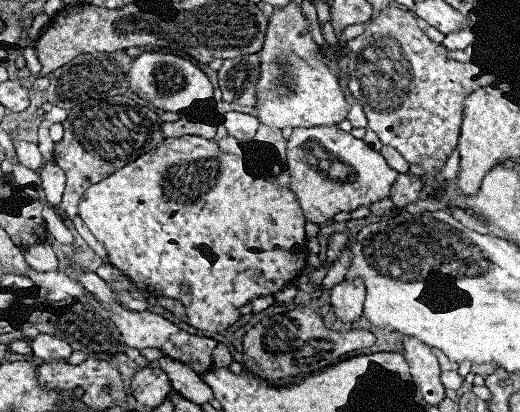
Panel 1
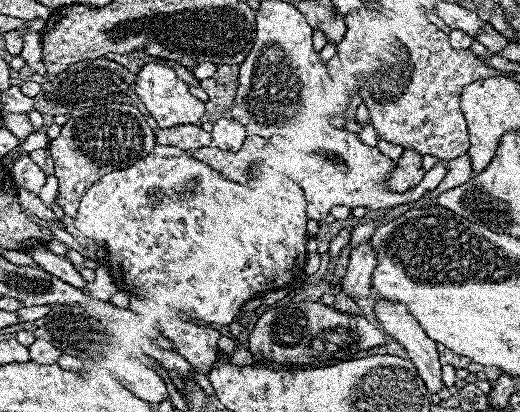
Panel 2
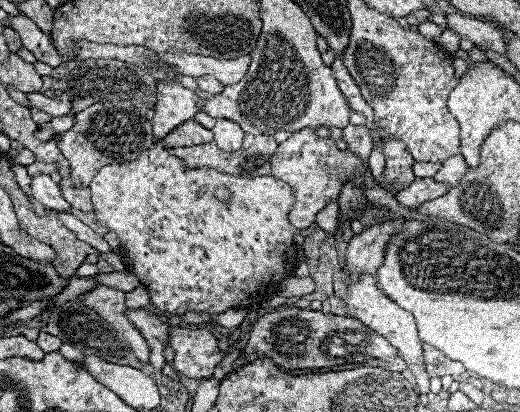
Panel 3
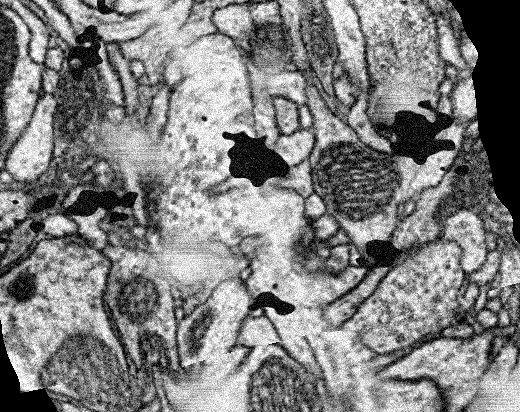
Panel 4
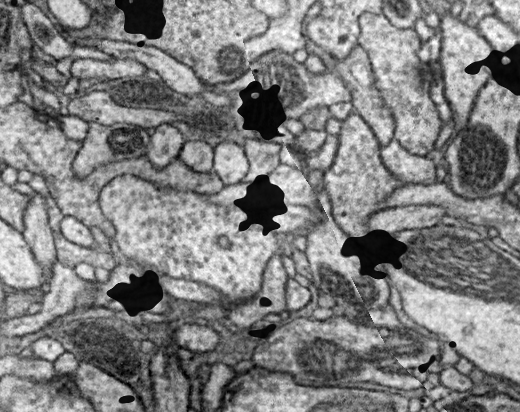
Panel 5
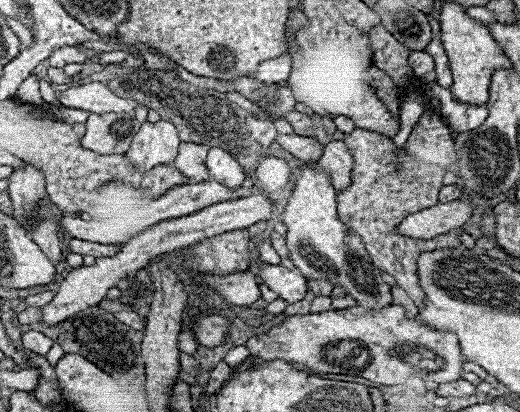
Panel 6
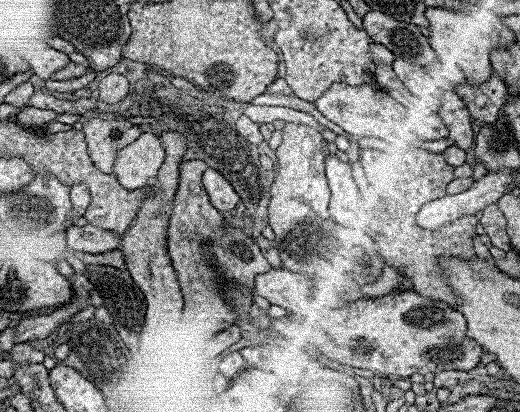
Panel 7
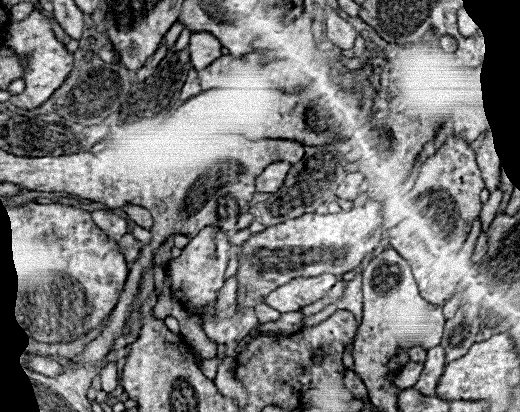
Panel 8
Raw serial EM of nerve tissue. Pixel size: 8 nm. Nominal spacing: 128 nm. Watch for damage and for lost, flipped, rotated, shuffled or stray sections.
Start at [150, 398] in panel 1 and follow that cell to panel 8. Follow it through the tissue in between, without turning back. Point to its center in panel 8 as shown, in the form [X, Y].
[46, 63]

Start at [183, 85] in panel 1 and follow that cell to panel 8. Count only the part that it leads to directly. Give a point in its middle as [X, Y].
[275, 74]

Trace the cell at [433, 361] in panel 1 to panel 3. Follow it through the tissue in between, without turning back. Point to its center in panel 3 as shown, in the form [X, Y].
[366, 302]

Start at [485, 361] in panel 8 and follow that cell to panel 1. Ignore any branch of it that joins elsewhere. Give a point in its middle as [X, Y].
[497, 126]

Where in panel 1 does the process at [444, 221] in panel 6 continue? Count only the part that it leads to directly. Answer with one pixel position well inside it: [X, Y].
[347, 297]

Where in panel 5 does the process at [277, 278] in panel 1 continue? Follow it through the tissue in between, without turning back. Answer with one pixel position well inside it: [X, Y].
[179, 234]

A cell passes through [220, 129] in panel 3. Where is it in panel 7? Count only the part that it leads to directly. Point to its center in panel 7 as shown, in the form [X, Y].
[222, 196]

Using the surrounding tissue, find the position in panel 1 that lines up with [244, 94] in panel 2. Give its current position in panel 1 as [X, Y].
[249, 88]

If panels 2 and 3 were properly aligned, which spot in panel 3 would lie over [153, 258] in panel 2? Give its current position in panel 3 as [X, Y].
[158, 252]

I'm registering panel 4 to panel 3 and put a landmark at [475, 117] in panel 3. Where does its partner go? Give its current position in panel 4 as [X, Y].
[423, 371]

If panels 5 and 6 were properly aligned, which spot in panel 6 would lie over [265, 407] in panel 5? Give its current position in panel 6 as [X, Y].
[259, 397]

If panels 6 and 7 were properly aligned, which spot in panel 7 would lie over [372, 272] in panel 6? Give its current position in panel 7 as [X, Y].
[377, 263]

